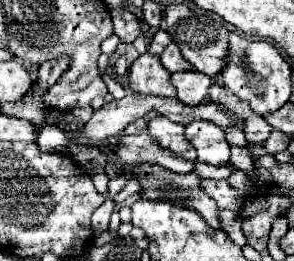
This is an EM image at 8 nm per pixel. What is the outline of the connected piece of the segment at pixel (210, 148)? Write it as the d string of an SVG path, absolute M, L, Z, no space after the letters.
M194 121L186 127L186 137L194 143L198 151L198 161L210 165L228 165L230 161L230 145L226 141L226 133L222 127L210 121Z

